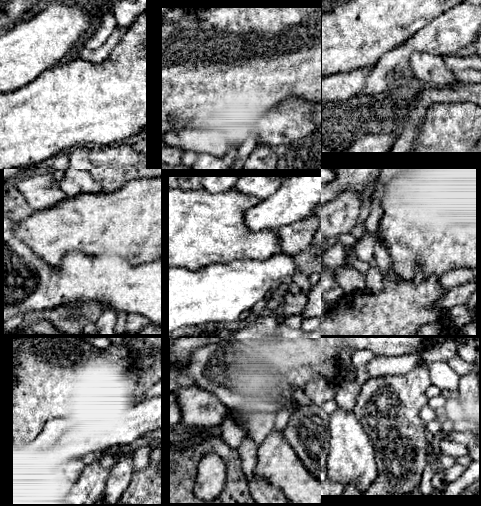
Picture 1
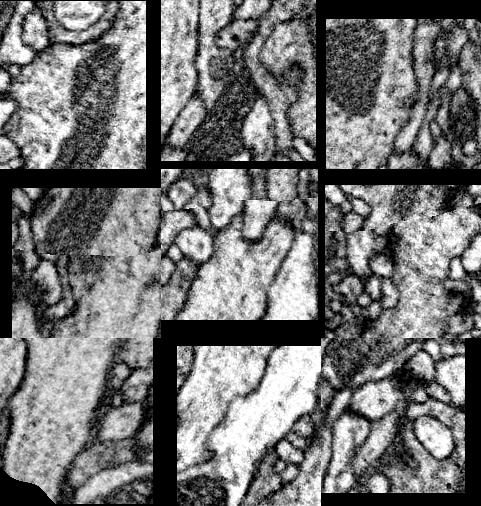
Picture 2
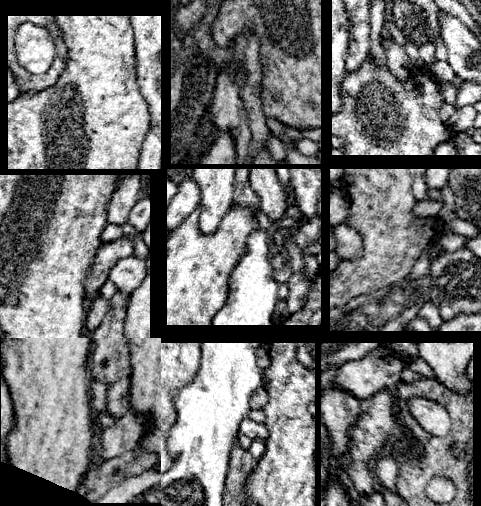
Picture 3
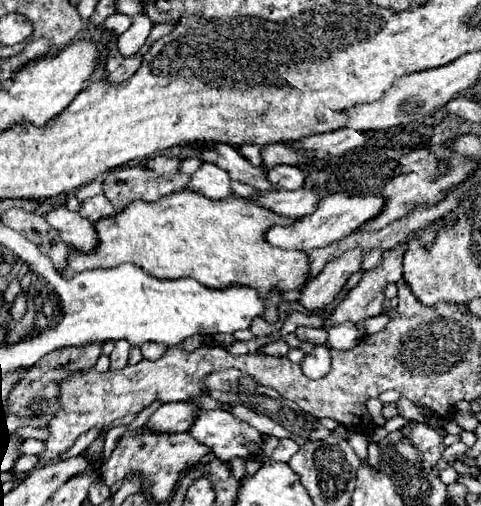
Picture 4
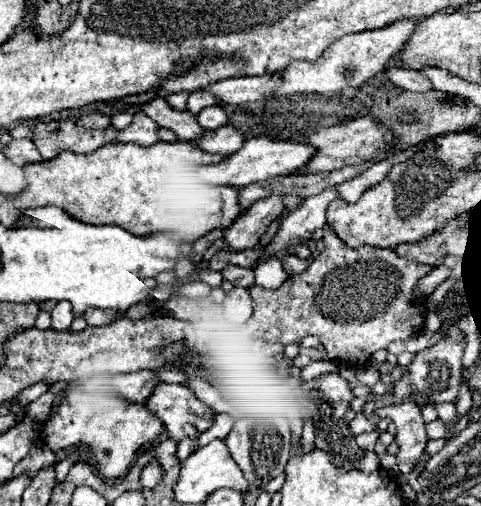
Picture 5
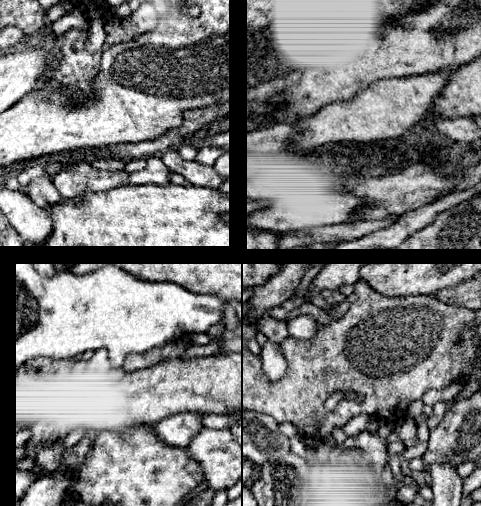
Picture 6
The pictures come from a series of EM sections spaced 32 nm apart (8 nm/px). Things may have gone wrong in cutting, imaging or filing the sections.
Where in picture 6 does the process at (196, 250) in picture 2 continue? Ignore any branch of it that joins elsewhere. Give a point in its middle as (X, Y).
(157, 172)

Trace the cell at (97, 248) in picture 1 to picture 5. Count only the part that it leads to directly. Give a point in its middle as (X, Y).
(147, 190)

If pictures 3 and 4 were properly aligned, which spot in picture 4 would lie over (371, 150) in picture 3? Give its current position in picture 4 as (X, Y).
(397, 348)

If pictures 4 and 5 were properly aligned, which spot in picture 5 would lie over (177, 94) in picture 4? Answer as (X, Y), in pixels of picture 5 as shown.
(112, 48)

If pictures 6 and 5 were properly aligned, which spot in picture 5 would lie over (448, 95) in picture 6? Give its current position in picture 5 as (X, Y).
(405, 49)

